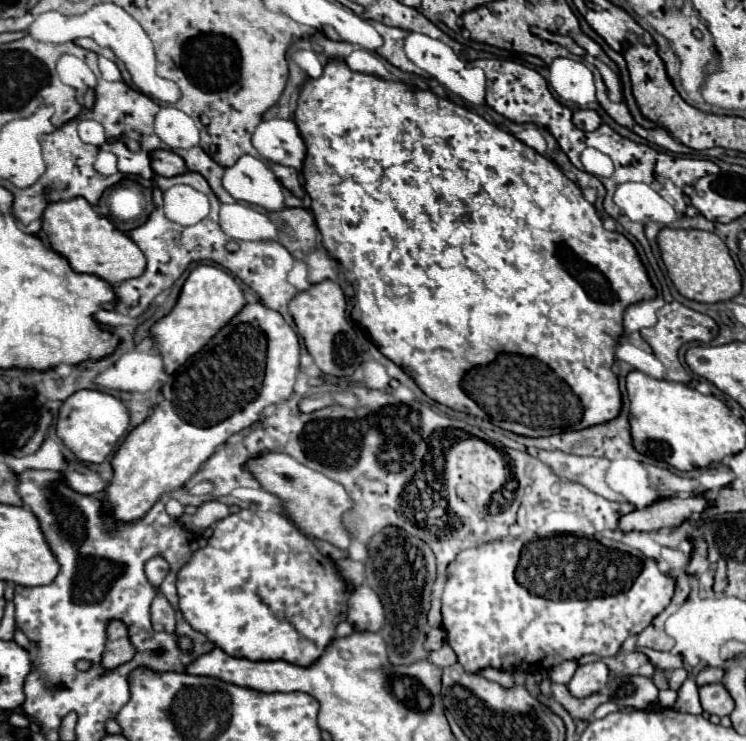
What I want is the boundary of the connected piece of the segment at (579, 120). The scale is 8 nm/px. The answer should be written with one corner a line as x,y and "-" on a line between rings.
577,109
573,113
573,123
579,127
579,129
585,129
585,131
595,131
599,125
601,125
601,117
591,111
591,109

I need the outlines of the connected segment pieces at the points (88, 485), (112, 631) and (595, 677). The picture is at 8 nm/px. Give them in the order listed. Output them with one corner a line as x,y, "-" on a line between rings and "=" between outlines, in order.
69,463
67,471
65,471
65,481
69,483
69,487
73,487
75,491
85,493
85,495
99,495
109,485
109,481
99,477
99,473
91,471
89,467
85,467
81,463
=
109,621
107,625
107,641
105,641
105,651
103,651
103,657
101,657
101,667
105,671
113,671
117,669
119,665
131,661
135,657
135,647
129,639
129,633
127,633
127,627
123,621
=
593,661
577,667
567,687
575,697
587,697
601,691
607,685
607,681
609,681
609,667
603,661

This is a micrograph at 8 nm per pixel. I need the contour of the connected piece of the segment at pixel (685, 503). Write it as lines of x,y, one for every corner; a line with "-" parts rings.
677,497
677,499
663,499
655,501
653,505
645,509
635,509
623,517
619,517
619,531
629,533
629,531
659,531
665,527
677,527
695,513
701,513
707,509
711,503
701,497

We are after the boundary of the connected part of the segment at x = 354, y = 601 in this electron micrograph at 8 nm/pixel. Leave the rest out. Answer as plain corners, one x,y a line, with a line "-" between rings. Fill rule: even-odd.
361,585
353,589
349,597
349,623
355,625
357,631
379,631
385,621
385,611
381,607
381,601
377,595
373,595
373,589
369,585

